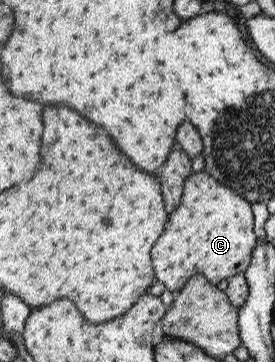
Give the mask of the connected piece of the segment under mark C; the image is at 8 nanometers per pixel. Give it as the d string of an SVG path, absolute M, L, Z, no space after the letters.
M206 173L190 175L183 183L180 205L176 207L160 237L150 251L154 282L176 293L189 277L200 273L208 283L216 285L222 279L242 274L250 263L252 247L256 243L253 233L251 204L230 187L216 182Z

